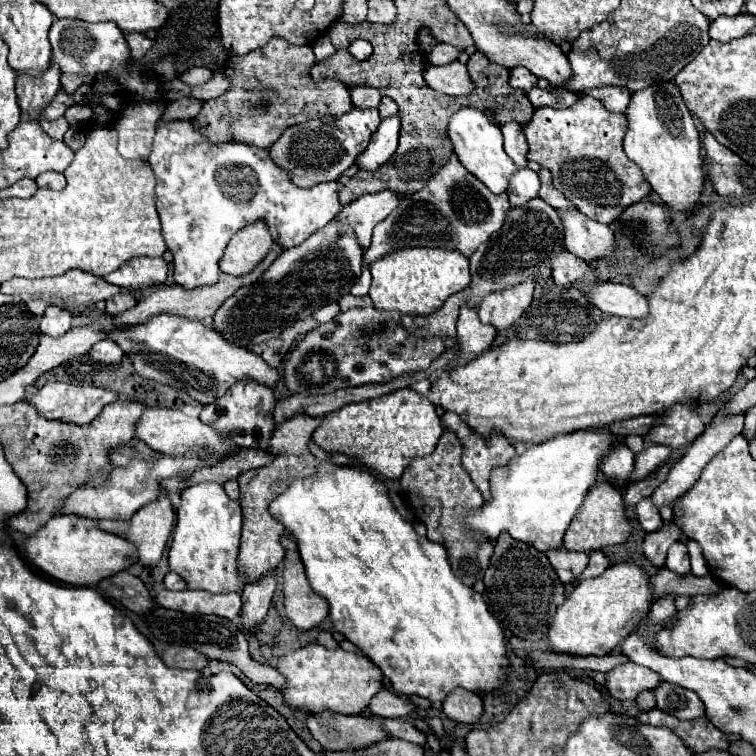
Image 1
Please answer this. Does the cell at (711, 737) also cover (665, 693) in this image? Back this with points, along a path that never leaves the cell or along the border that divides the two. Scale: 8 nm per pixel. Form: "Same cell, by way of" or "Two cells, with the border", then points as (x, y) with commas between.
Two cells, with the border (656, 707), (660, 708), (663, 712), (676, 716), (678, 719), (681, 720), (696, 720), (697, 718), (706, 717)

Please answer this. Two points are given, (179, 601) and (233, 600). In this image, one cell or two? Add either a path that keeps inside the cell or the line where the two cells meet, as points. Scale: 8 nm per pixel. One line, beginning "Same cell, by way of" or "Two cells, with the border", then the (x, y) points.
Same cell, by way of (183, 595)

